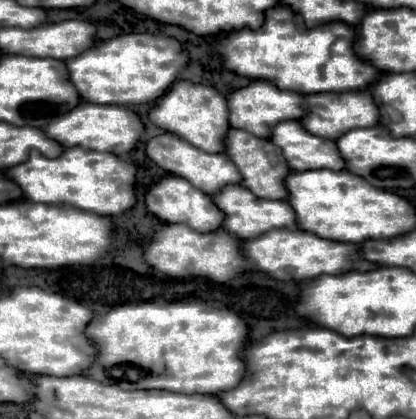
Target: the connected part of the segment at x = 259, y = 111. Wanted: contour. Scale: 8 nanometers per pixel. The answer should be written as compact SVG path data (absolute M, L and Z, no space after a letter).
M252 81L248 87L234 91L228 97L228 107L230 107L230 125L234 129L244 129L262 139L270 139L272 129L278 123L302 119L308 113L308 109L304 107L304 95L294 91L282 91L270 81Z

